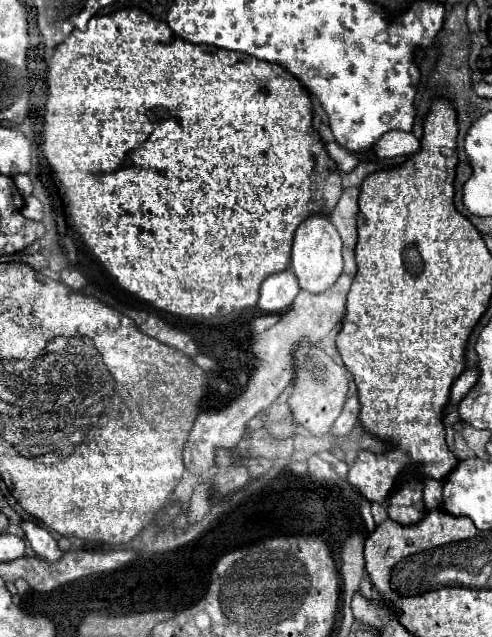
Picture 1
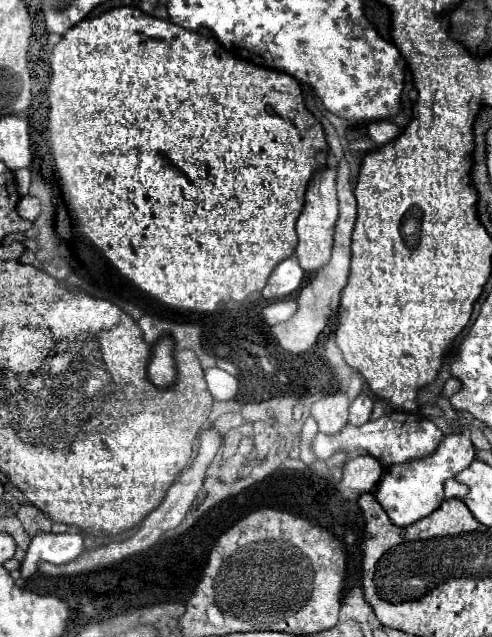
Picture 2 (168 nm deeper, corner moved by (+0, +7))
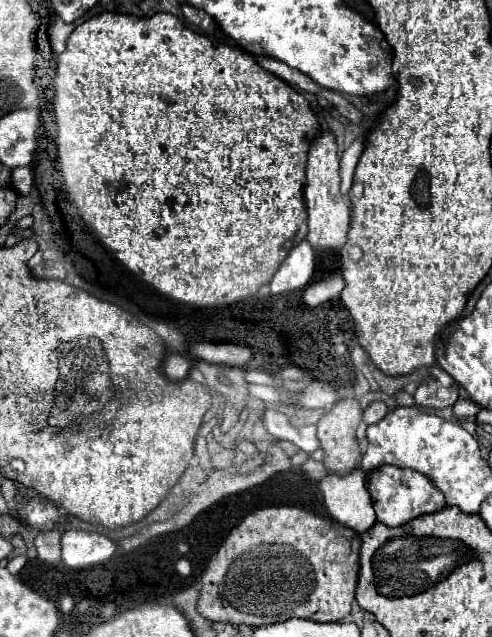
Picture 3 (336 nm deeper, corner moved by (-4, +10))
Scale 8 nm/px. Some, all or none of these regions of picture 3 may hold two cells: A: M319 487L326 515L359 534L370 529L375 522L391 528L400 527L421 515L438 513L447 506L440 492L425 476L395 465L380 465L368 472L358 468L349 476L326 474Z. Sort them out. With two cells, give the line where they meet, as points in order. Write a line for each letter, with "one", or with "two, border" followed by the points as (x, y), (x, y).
A: two, border (367, 472), (365, 474), (365, 486), (369, 493), (370, 502), (377, 521)

